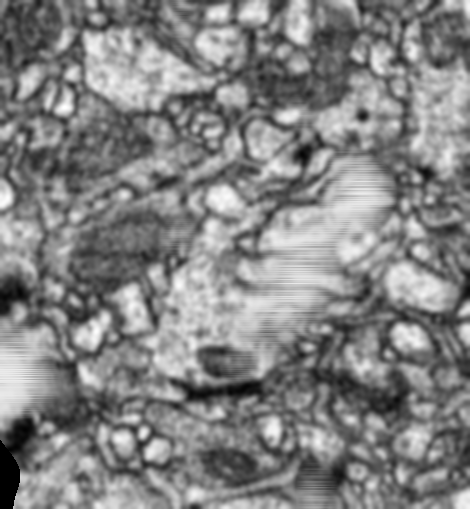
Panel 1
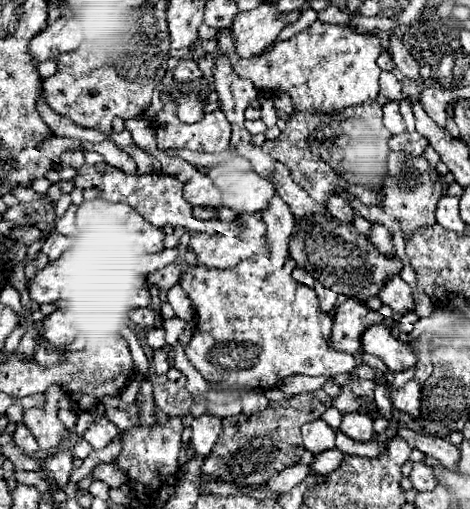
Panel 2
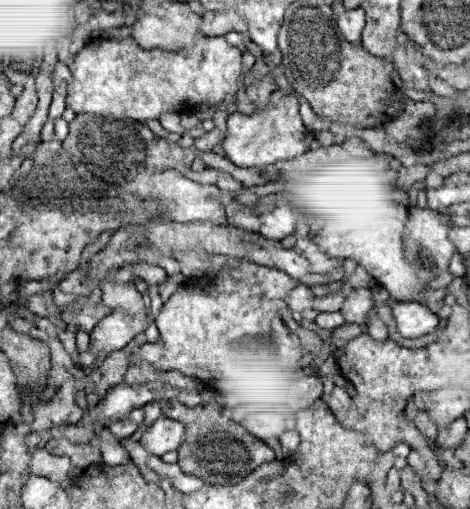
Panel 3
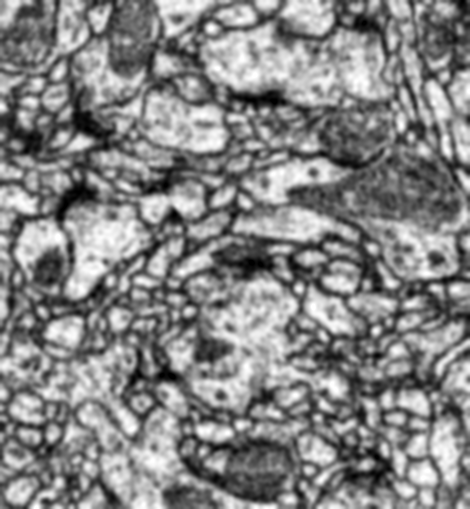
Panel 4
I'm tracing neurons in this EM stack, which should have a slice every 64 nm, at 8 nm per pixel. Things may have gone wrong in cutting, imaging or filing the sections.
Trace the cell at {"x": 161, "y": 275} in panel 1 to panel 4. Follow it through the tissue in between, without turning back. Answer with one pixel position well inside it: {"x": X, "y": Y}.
{"x": 312, "y": 257}

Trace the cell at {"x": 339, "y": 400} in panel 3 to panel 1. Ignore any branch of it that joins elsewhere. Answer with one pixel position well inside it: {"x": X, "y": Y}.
{"x": 353, "y": 421}

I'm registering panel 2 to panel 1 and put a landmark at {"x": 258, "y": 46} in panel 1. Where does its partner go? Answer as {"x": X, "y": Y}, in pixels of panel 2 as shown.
{"x": 214, "y": 44}

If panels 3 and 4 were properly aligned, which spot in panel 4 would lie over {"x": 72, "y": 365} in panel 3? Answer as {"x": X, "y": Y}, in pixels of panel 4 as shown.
{"x": 386, "y": 355}

